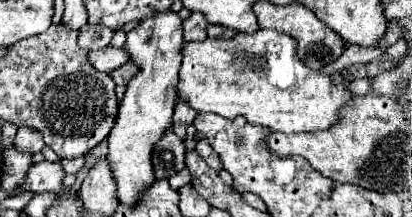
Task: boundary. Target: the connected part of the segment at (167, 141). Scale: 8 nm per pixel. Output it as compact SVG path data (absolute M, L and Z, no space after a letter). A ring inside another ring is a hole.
M172 129L166 131L166 135L154 145L152 151L152 163L154 163L154 175L156 179L168 179L182 171L184 165L184 143L178 135L174 135Z

